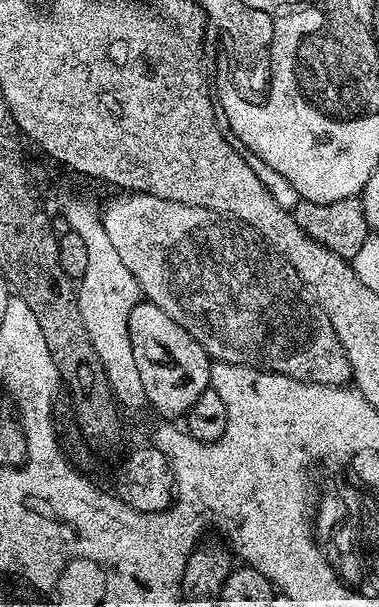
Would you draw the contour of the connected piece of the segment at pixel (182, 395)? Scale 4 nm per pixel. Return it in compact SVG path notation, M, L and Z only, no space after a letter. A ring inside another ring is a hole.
M137 302L133 306L132 313L128 316L129 338L134 350L134 362L138 362L138 374L142 378L145 401L157 412L160 418L172 418L168 416L187 417L190 406L198 402L199 395L203 394L212 382L213 361L202 350L202 346L170 314L166 314L158 306L147 302Z

